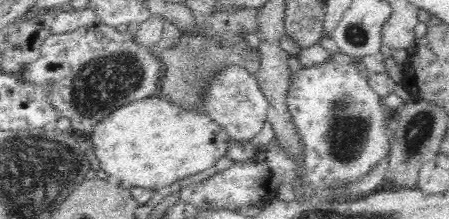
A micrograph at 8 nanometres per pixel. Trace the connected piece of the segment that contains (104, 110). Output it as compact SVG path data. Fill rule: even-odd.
M98 21L71 32L47 36L43 41L39 60L21 70L19 78L36 83L53 81L50 96L52 104L63 118L69 118L71 131L88 136L96 130L99 122L113 114L115 110L131 102L159 94L164 72L162 58L158 56L159 51L161 50L158 45L145 47L139 43L135 35L127 31L119 32L116 26Z

